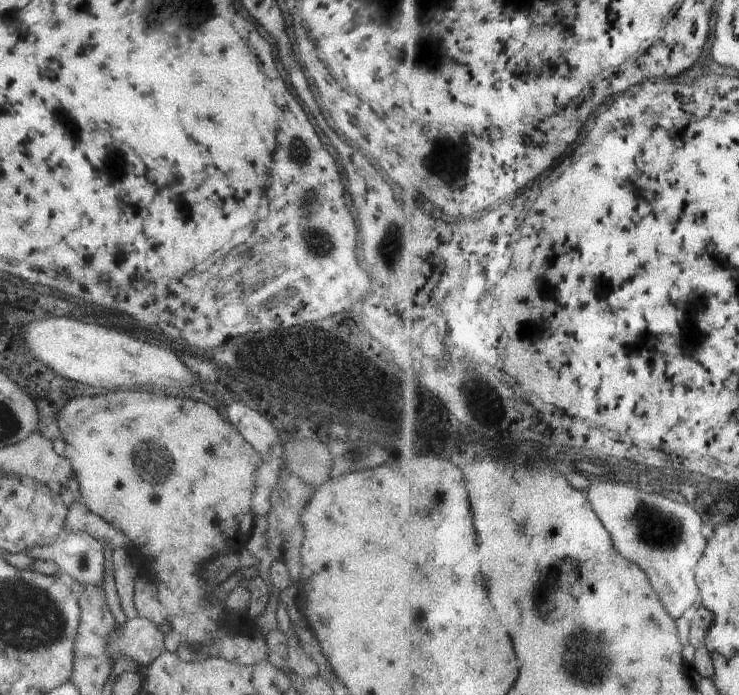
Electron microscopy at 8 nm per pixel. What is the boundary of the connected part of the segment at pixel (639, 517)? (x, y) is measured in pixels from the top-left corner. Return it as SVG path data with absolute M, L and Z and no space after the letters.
M600 484L590 490L590 502L594 504L598 516L612 535L614 544L622 552L622 556L634 561L648 573L654 588L660 594L671 615L676 620L682 616L691 615L698 606L699 599L702 598L697 581L697 566L704 558L705 550L709 546L704 536L702 516L690 504L678 504L662 494L648 494L644 490L630 488L626 484Z

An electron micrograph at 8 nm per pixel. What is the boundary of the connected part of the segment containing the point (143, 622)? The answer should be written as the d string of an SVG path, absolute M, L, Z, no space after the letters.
M142 617L127 619L124 628L115 628L115 634L107 645L111 660L128 656L145 667L157 659L164 648L164 637L155 623Z

